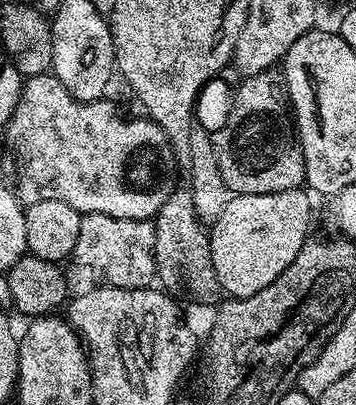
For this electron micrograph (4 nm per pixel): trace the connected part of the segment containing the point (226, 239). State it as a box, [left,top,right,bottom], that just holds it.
[209,189,310,298]

